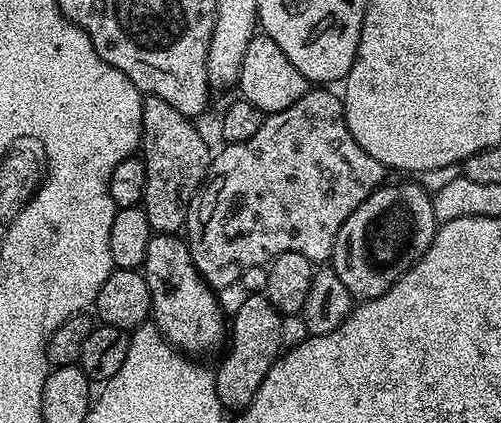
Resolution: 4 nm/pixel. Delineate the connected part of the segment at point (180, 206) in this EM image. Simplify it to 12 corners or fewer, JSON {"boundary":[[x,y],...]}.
{"boundary":[[143,97],[140,205],[177,235],[210,171],[191,119]]}

